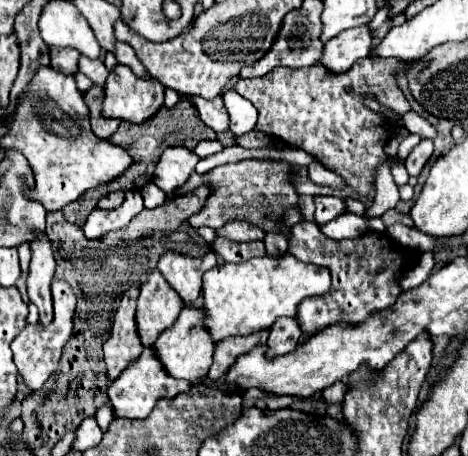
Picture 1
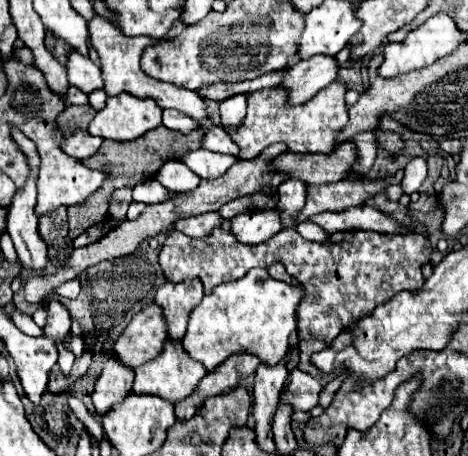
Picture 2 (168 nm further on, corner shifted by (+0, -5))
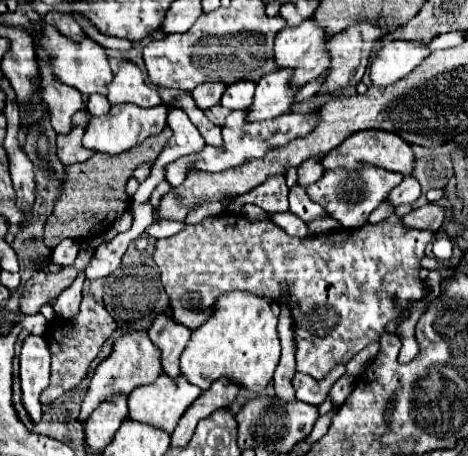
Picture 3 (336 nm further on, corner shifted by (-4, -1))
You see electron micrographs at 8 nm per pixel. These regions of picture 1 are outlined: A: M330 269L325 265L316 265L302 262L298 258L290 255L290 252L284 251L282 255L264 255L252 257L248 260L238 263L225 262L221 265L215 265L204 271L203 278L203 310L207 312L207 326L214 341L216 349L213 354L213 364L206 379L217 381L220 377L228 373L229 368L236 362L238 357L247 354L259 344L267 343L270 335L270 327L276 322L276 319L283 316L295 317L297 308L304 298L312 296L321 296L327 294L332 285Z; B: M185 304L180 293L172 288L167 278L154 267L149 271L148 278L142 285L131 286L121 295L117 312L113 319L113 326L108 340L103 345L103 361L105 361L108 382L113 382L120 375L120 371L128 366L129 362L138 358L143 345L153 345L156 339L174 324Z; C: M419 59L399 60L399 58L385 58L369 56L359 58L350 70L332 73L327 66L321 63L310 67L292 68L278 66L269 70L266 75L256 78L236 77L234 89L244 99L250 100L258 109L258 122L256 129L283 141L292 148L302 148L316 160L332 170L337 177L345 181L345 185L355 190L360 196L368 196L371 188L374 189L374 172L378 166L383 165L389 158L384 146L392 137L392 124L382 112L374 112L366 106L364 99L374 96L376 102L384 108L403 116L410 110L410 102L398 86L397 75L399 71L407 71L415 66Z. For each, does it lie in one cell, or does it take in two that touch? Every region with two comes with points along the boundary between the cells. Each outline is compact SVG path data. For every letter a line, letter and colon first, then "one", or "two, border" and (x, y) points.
A: two, border (268, 329), (260, 329), (243, 335), (230, 335), (223, 337), (217, 342)
B: two, border (141, 285), (136, 299), (135, 321), (140, 341), (143, 344)
C: one

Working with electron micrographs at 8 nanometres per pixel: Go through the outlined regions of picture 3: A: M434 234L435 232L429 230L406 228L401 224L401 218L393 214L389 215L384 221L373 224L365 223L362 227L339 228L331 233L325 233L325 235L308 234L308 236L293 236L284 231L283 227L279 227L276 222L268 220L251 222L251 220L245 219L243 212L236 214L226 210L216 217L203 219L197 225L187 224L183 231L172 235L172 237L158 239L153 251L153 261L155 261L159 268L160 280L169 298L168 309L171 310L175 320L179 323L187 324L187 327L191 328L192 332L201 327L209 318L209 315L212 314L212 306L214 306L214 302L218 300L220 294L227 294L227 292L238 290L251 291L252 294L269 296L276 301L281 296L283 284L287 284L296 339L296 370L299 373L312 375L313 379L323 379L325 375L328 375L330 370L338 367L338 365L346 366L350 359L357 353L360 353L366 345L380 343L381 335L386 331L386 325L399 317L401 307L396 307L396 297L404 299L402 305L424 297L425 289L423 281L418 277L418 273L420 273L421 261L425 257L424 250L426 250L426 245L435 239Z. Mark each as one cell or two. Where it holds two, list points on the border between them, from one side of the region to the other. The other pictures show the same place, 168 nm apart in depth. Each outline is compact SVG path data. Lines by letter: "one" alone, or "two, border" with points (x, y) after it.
A: one

